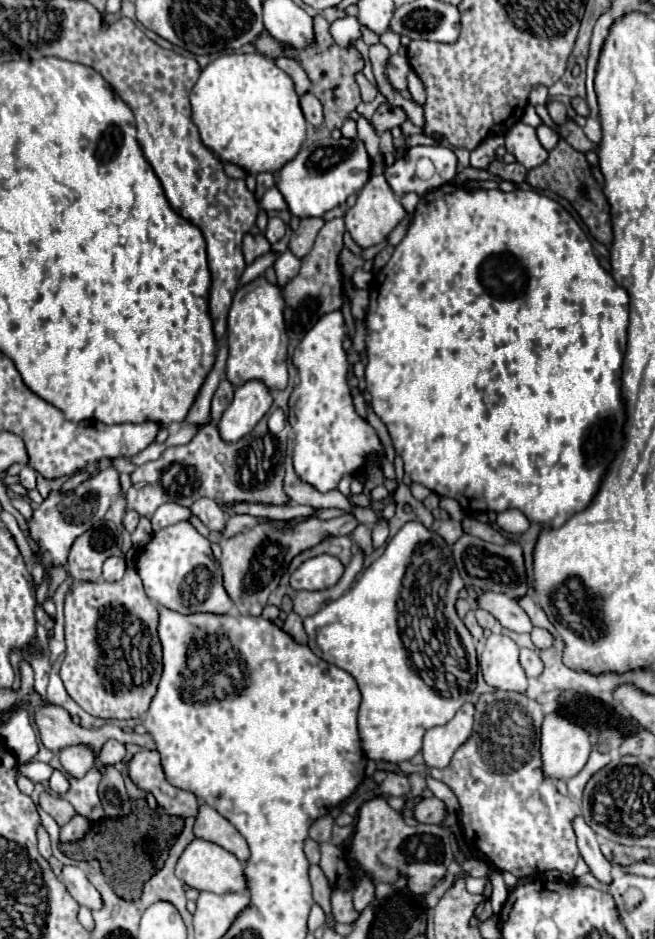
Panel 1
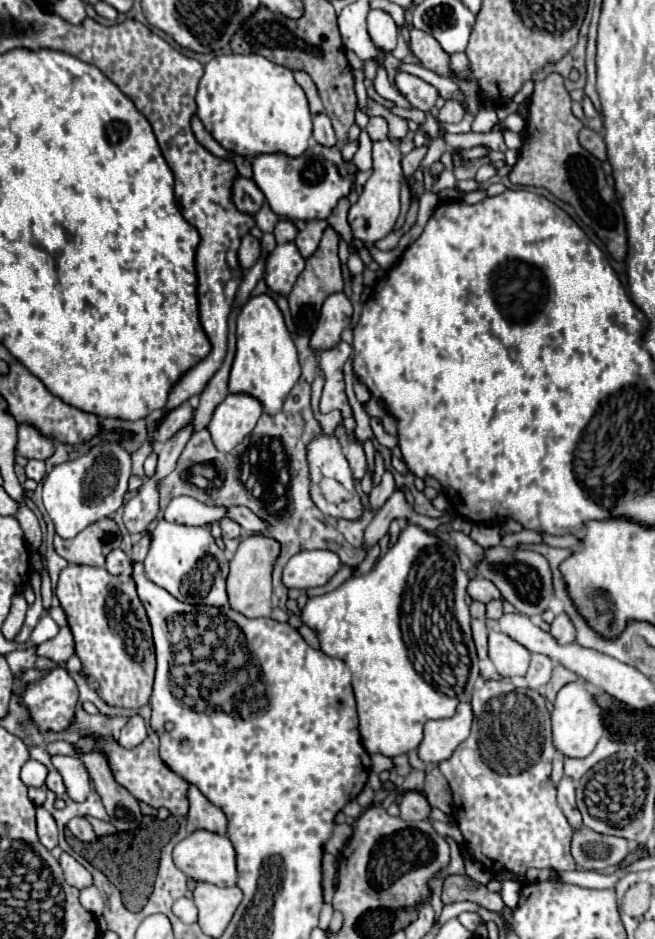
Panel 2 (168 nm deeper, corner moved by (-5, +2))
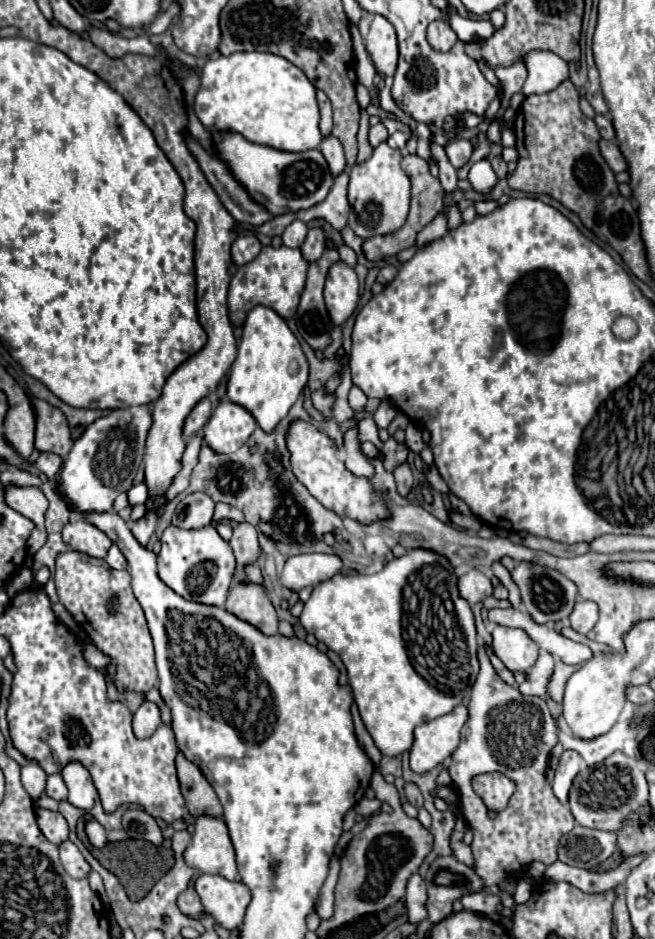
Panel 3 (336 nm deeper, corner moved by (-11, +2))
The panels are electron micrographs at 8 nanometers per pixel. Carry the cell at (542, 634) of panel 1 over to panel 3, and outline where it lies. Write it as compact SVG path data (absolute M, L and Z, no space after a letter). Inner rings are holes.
M577 600L573 614L569 616L569 624L579 634L587 634L599 618L599 608L591 600Z

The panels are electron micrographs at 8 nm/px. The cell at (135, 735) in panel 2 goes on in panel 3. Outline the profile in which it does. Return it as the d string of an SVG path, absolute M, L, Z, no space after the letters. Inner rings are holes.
M143 702L133 716L133 732L137 738L149 738L161 724L161 710L153 702Z

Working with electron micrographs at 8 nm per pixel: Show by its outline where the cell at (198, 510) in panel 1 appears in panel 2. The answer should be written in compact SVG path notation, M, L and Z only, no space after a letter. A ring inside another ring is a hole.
M221 518L219 526L223 530L223 538L239 538L241 536L241 526L233 522L231 518Z

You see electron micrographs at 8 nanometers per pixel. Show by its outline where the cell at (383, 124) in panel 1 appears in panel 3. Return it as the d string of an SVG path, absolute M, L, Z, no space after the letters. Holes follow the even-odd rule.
M379 122L379 124L375 124L375 126L371 126L369 128L369 144L375 148L375 146L379 146L381 142L385 142L387 140L387 128Z

